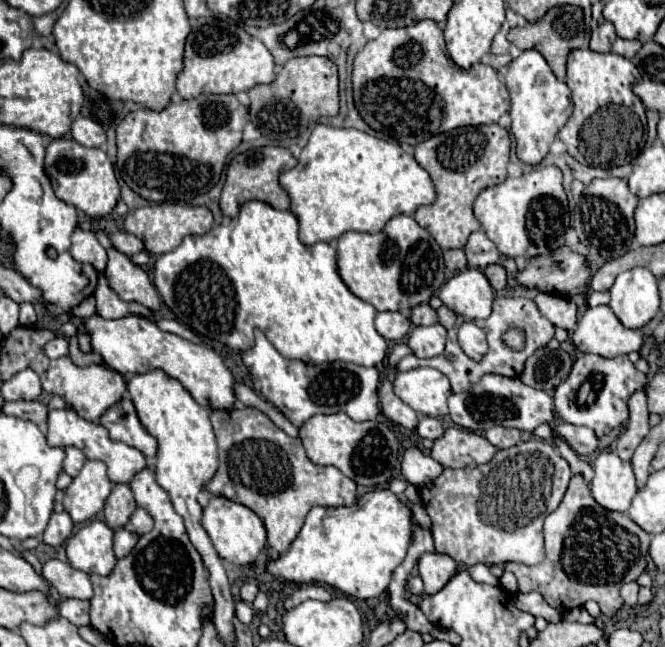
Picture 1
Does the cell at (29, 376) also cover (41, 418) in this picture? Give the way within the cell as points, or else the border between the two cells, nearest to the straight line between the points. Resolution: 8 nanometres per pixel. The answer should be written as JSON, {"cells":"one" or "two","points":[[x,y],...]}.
{"cells":"two","points":[[8,401],[33,401],[41,399]]}

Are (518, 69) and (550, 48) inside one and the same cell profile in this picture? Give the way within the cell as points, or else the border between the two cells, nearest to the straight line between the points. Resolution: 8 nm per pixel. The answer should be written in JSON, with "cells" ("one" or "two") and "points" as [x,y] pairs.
{"cells":"two","points":[[522,51],[538,50],[543,55],[543,58],[547,60],[547,64],[551,67],[557,80],[561,82],[566,81]]}

